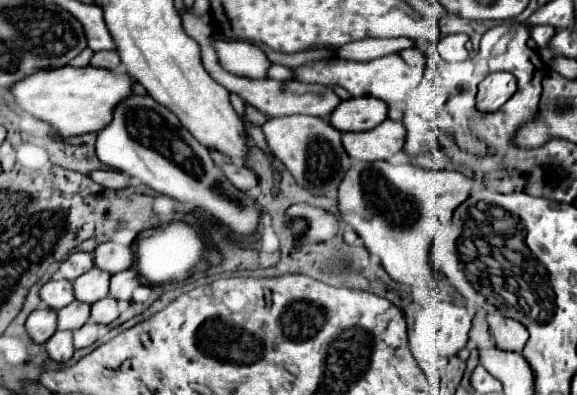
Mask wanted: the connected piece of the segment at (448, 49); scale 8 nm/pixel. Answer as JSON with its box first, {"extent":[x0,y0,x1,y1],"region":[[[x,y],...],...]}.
{"extent":[437,34,469,62],"region":[[[451,34],[451,36],[441,38],[441,42],[437,44],[437,50],[447,62],[467,60],[467,50],[465,50],[465,42],[467,40],[469,38],[465,34]]]}

